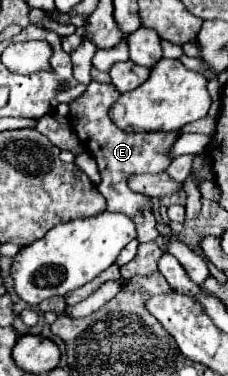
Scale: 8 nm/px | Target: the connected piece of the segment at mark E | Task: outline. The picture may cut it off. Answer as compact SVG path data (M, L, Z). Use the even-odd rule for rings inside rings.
M90 82L84 94L80 94L76 100L72 100L68 120L72 124L74 134L78 140L86 146L86 150L94 156L98 162L102 182L98 184L98 190L102 190L102 196L108 202L108 212L120 212L134 220L136 232L138 232L138 242L148 242L156 240L160 234L156 230L156 220L150 210L150 198L142 196L138 192L132 192L126 186L128 174L144 174L144 172L164 172L170 164L168 158L168 148L174 144L178 132L152 132L152 134L134 134L134 132L124 132L118 126L114 126L108 118L108 108L112 102L120 96L120 92L112 84L100 84L100 82Z

